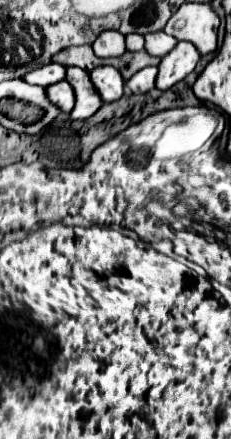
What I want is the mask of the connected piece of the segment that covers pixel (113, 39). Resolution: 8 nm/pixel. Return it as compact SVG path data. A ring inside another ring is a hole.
M106 30L96 38L92 48L94 48L96 56L100 56L100 58L122 56L126 52L126 36L116 30Z

